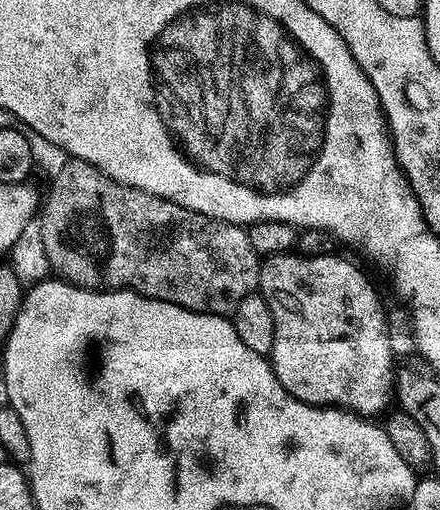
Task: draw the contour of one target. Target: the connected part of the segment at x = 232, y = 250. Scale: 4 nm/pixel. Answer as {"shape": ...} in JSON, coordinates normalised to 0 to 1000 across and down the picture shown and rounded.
{"shape":[[[157,312],[143,337],[116,355],[111,371],[111,390],[98,402],[98,420],[91,424],[93,451],[98,453],[98,473],[107,484],[107,504],[111,508],[114,529],[136,549],[155,551],[159,559],[177,559],[191,567],[298,567],[302,573],[327,582],[350,582],[364,590],[377,590],[391,598],[416,602],[436,614],[477,614],[491,622],[520,622],[539,598],[564,575],[577,573],[593,555],[593,514],[595,506],[573,482],[566,467],[564,447],[527,441],[520,433],[500,433],[486,425],[473,425],[459,418],[434,414],[425,406],[407,406],[407,398],[389,398],[361,382],[343,382],[334,375],[316,375],[295,363],[270,359],[252,351],[234,333],[220,325]]]}

